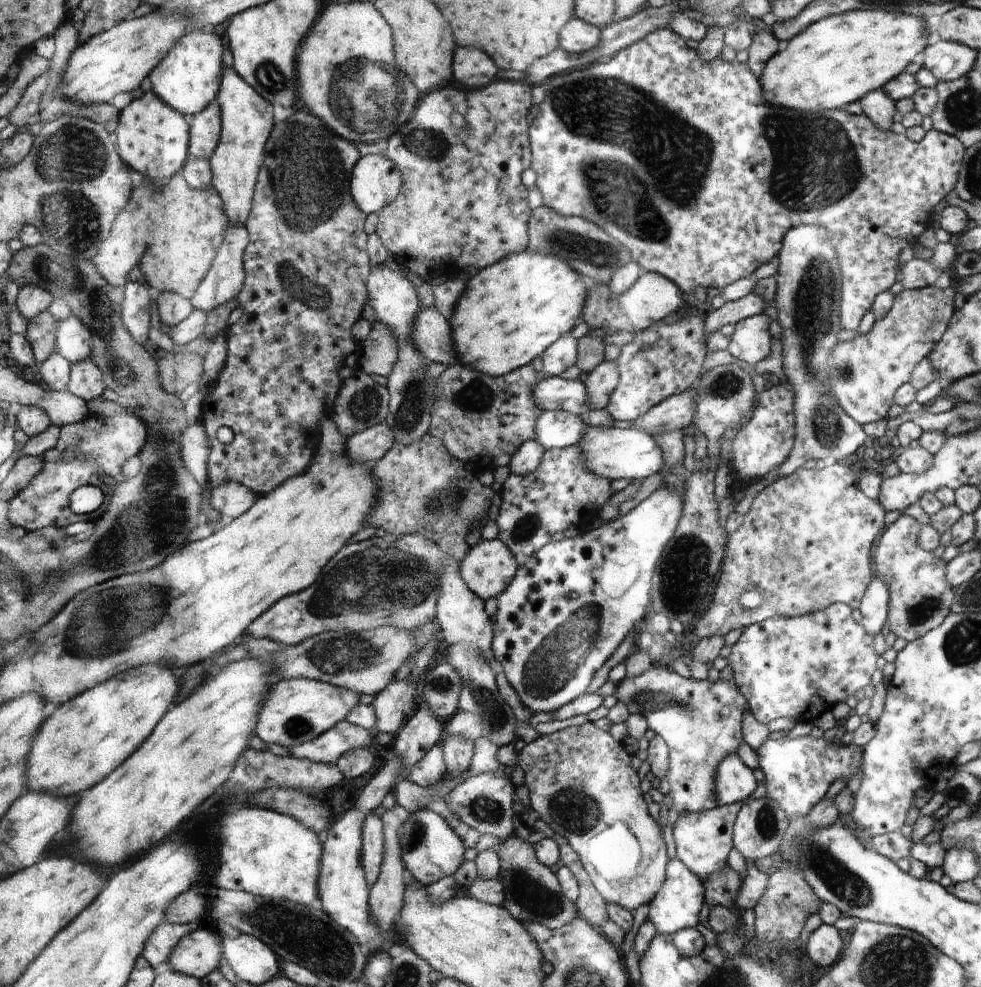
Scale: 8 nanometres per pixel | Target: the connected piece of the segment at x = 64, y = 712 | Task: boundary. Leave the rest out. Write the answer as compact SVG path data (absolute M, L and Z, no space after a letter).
M148 664L140 668L132 668L122 674L118 680L108 680L78 696L78 700L70 700L62 704L52 718L44 724L38 740L34 742L34 760L30 760L30 786L34 790L52 792L56 796L72 796L82 790L90 790L104 778L108 778L116 768L120 768L158 728L160 720L166 716L170 706L176 702L180 692L180 682L176 672L168 664Z

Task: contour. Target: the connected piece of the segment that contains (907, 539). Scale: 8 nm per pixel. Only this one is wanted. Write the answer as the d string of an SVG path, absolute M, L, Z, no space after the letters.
M902 514L898 520L890 523L882 536L879 536L877 547L874 549L874 564L878 576L886 582L890 592L888 604L888 628L897 638L907 642L924 636L933 628L940 627L952 612L956 593L949 580L946 580L946 566L942 558L936 558L924 548L918 546L920 522Z

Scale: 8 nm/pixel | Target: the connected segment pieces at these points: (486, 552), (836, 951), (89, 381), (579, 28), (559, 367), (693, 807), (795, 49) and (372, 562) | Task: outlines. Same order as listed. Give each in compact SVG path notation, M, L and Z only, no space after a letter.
M481 539L474 546L466 550L466 554L458 560L461 576L469 588L477 593L483 601L497 598L502 592L508 590L509 584L516 578L519 562L512 550L500 539Z
M820 924L808 938L806 953L816 966L831 967L844 949L839 930L834 925Z
M93 356L84 362L76 362L73 366L74 380L70 384L70 390L88 402L102 398L108 386L106 386L106 380L104 380L100 366L96 364Z
M574 18L562 32L562 48L572 54L581 54L597 47L601 42L601 29L586 21Z
M566 332L553 343L541 356L543 360L542 375L546 377L562 376L570 366L576 365L577 340Z
M653 666L652 670L646 670L642 672L640 676L634 676L634 678L625 677L622 681L618 682L616 692L614 692L614 697L618 701L622 701L622 704L626 704L628 712L630 714L641 714L646 718L648 722L648 729L653 730L656 735L661 736L662 740L665 740L666 744L669 746L669 771L666 772L666 782L670 785L670 790L667 796L670 796L670 802L672 802L671 808L674 808L678 812L679 816L688 816L692 812L702 812L702 810L708 810L717 806L716 800L714 800L714 776L716 776L718 764L722 763L723 759L730 754L736 754L738 752L738 746L742 744L742 718L744 718L744 710L746 710L746 699L742 696L739 688L736 688L736 684L731 678L728 678L728 673L726 672L726 678L724 680L716 680L716 682L708 682L708 680L694 680L694 678L685 678L672 669L668 668L658 668L658 666Z
M853 10L821 18L789 40L785 50L778 51L766 61L762 78L759 78L762 84L766 84L764 102L776 108L804 112L842 108L845 104L862 100L868 92L883 88L889 80L896 79L914 56L928 45L922 17L884 10Z
M386 533L383 537L346 544L330 560L326 572L321 571L314 588L278 600L262 620L254 620L254 628L248 634L294 646L326 631L365 631L385 626L414 631L432 623L437 616L442 576L446 562L450 564L448 558L451 556L440 546L416 533L399 537Z

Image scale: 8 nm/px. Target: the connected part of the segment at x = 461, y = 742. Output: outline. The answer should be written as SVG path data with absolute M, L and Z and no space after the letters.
M445 736L442 744L443 760L448 777L459 778L460 774L470 770L474 754L474 741L466 740L462 736Z

